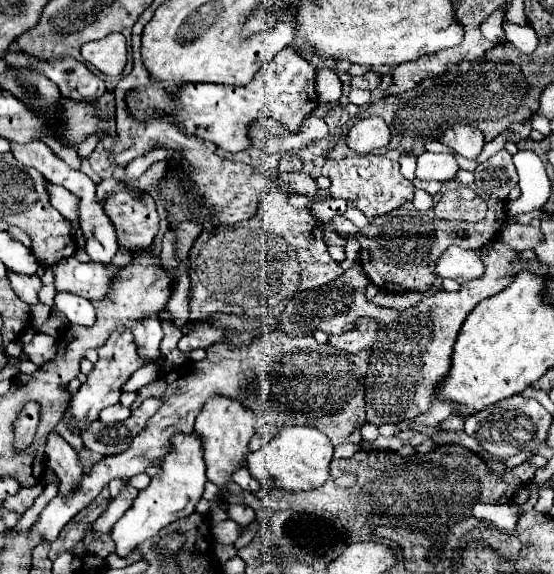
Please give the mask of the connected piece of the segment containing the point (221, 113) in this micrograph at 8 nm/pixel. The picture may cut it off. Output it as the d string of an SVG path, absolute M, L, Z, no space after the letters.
M286 47L244 87L182 83L174 93L168 93L160 81L152 81L150 87L136 89L130 97L126 97L126 111L130 115L138 115L142 121L168 119L172 125L178 125L182 133L202 141L212 141L220 149L236 153L250 147L250 141L246 139L246 127L254 119L274 117L290 131L298 131L302 119L306 119L318 107L314 79L316 67L296 47Z

